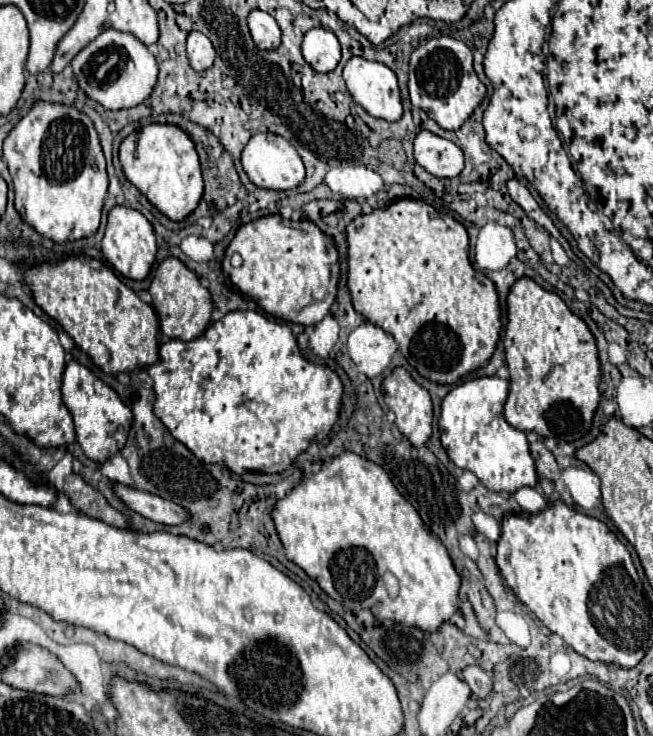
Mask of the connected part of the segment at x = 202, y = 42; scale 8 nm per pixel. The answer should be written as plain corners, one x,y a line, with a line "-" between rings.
190,32
188,34
188,60
190,66
198,72
208,70
214,64
216,52
212,42
202,32

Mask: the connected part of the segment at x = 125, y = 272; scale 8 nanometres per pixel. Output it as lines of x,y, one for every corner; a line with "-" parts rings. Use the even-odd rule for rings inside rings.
114,206
108,212
108,224
102,238
102,254
122,276
132,280
144,280
156,256
156,232
142,212
128,206

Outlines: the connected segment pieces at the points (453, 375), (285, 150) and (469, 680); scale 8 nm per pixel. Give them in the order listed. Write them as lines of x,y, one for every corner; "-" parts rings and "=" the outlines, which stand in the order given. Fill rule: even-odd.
400,198
400,200
394,200
394,202
390,202
390,204
388,204
388,206
384,206
384,208
378,208
378,210
372,210
372,212
370,212
370,214
360,214
360,216
356,216
356,218
354,218
354,220
352,220
352,222
350,222
350,224
348,224
348,226
346,226
346,242
348,242
348,292
350,292
350,298
352,298
352,306
354,306
354,310
356,310
356,312
358,312
358,314
362,314
362,316
364,316
364,318
366,318
366,320
368,320
368,322
372,322
372,324
378,324
378,326
380,326
380,328
382,328
382,330
386,330
386,332
390,332
390,334
392,334
392,336
394,336
394,340
396,340
396,342
398,342
398,346
400,346
400,350
402,350
402,354
404,354
404,356
406,356
406,360
408,360
408,362
410,362
410,364
412,364
412,366
414,366
414,368
416,368
416,370
418,370
418,372
420,372
420,374
422,374
422,376
426,376
426,378
428,378
428,380
432,380
432,382
442,382
442,384
452,384
452,382
456,382
456,380
460,380
460,378
462,378
462,376
466,376
466,374
468,374
468,372
472,372
472,370
476,370
476,368
480,368
480,366
484,366
484,364
486,364
486,362
488,362
488,360
490,360
490,356
492,356
492,352
494,352
494,348
496,348
496,342
498,342
498,336
500,336
500,306
498,306
498,294
496,294
496,288
494,288
494,284
492,284
492,282
490,282
490,280
488,280
488,278
486,278
486,276
478,276
478,274
476,274
476,270
474,270
474,268
472,268
472,264
470,264
470,260
468,260
468,232
466,232
466,228
464,228
464,226
462,226
462,224
460,224
460,222
456,222
456,220
454,220
454,218
452,218
452,216
446,216
446,214
442,214
442,212
438,212
438,210
436,210
436,208
432,208
432,206
430,206
430,204
426,204
426,202
422,202
422,200
412,200
412,198
-
430,322
432,322
432,338
430,338
430,340
432,340
432,342
430,342
430,340
428,340
428,342
426,342
426,340
422,340
422,336
426,336
426,334
428,334
428,326
430,326
=
264,132
264,134
254,134
246,148
242,150
242,166
248,174
248,178
258,186
258,188
272,188
272,190
288,190
296,188
304,180
304,164
296,148
284,140
278,134
=
466,666
462,670
462,680
470,686
472,694
478,696
478,698
484,698
490,692
490,688
492,688
490,674
484,672
480,666

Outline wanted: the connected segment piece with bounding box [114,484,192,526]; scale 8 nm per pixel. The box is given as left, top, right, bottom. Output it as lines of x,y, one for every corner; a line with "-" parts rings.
114,484
114,492
134,512
138,512
144,518
150,518
154,522
160,522
164,526
178,526
192,516
186,508
174,504
172,500
164,500
160,496
154,496
154,494
148,494
142,490
134,490
124,484

